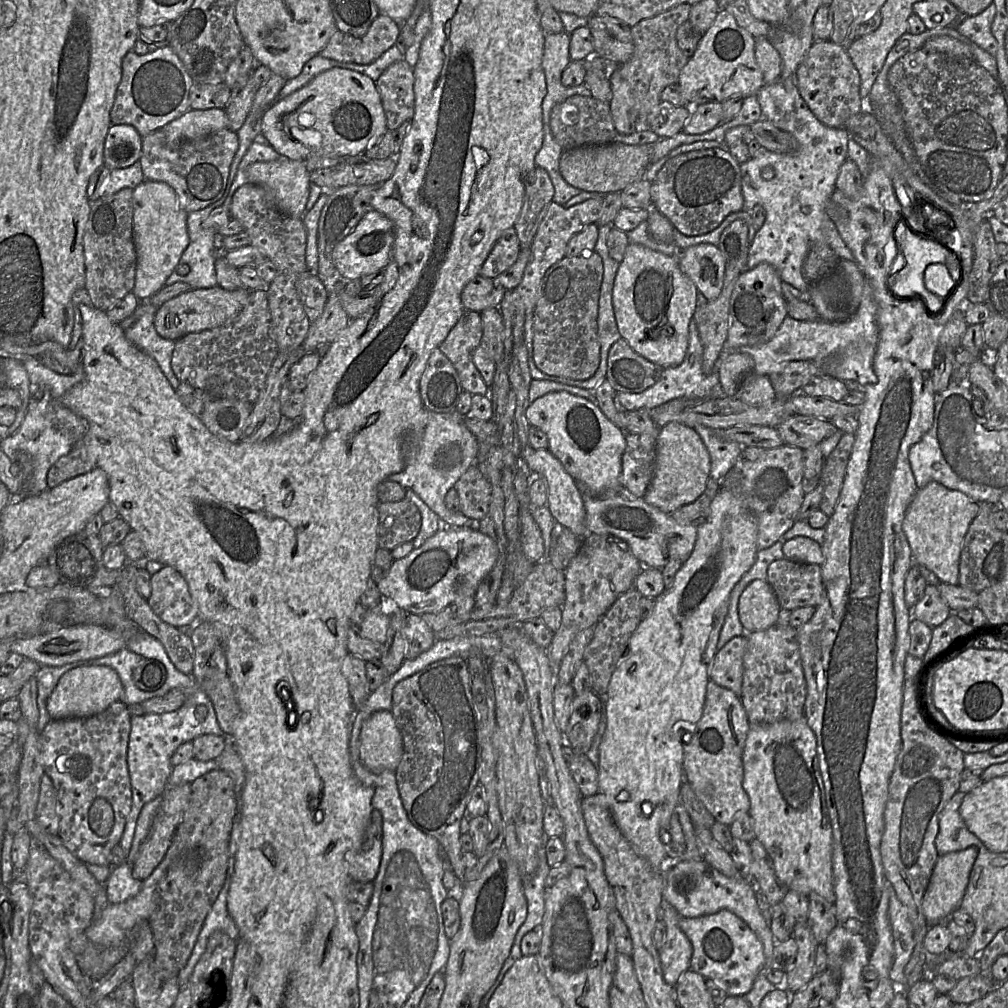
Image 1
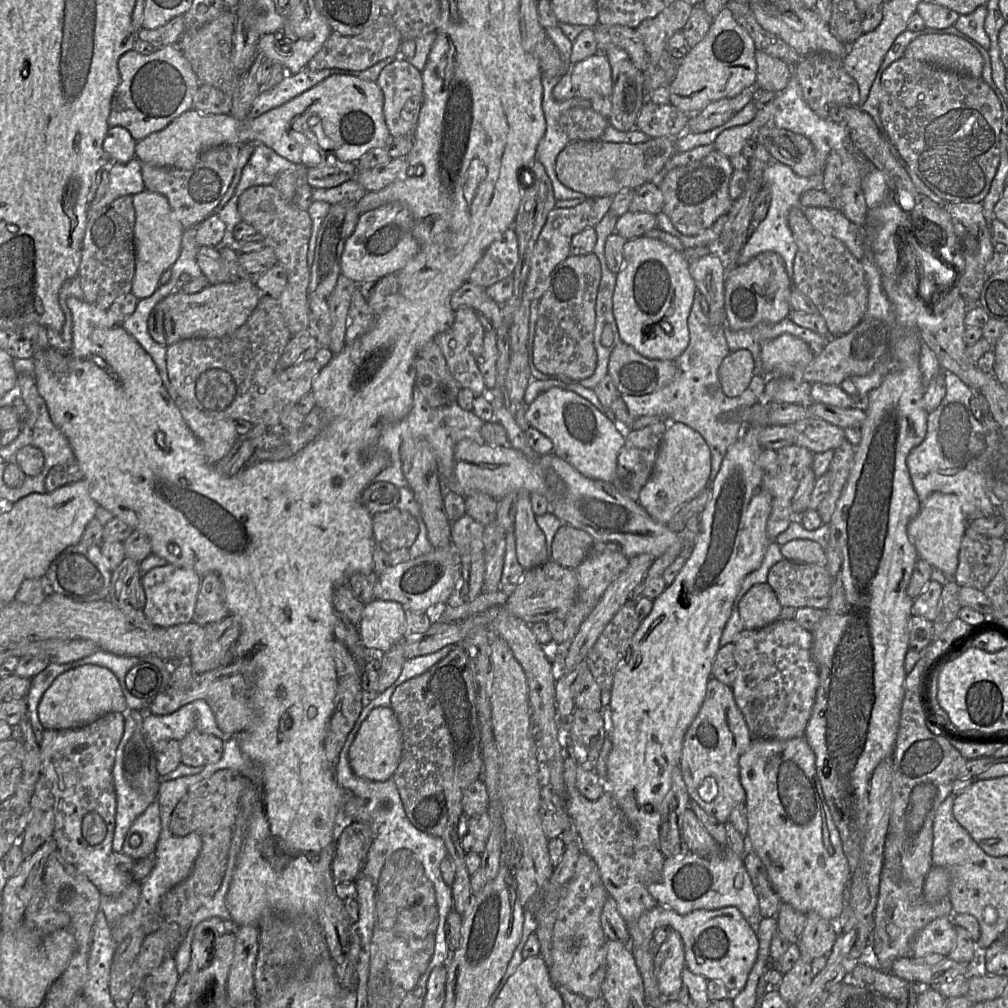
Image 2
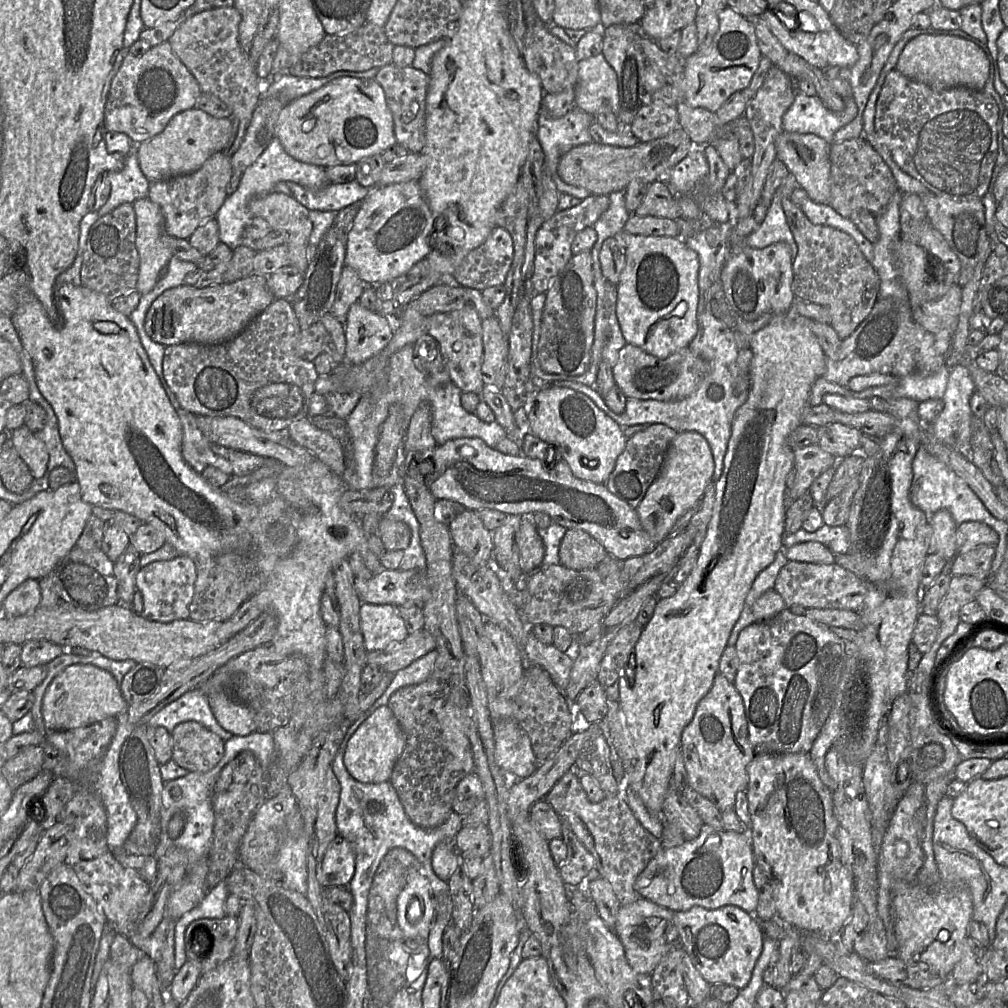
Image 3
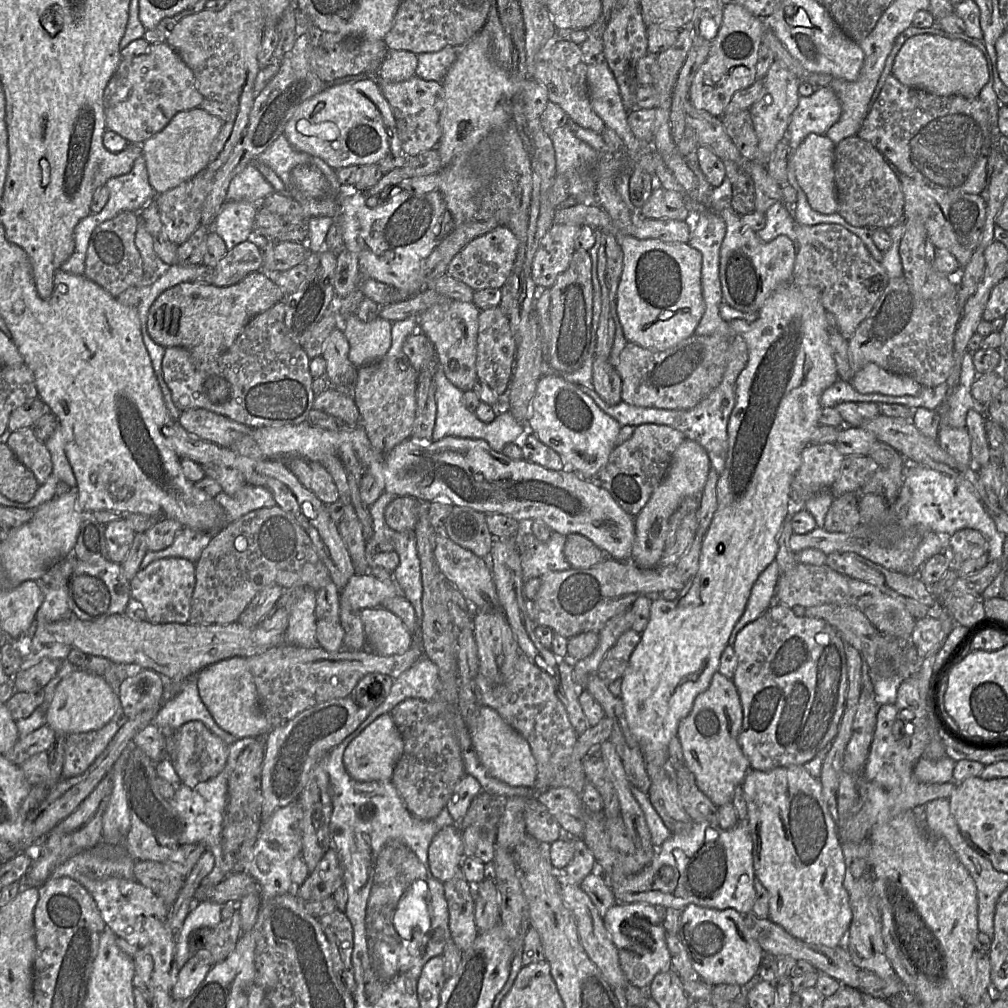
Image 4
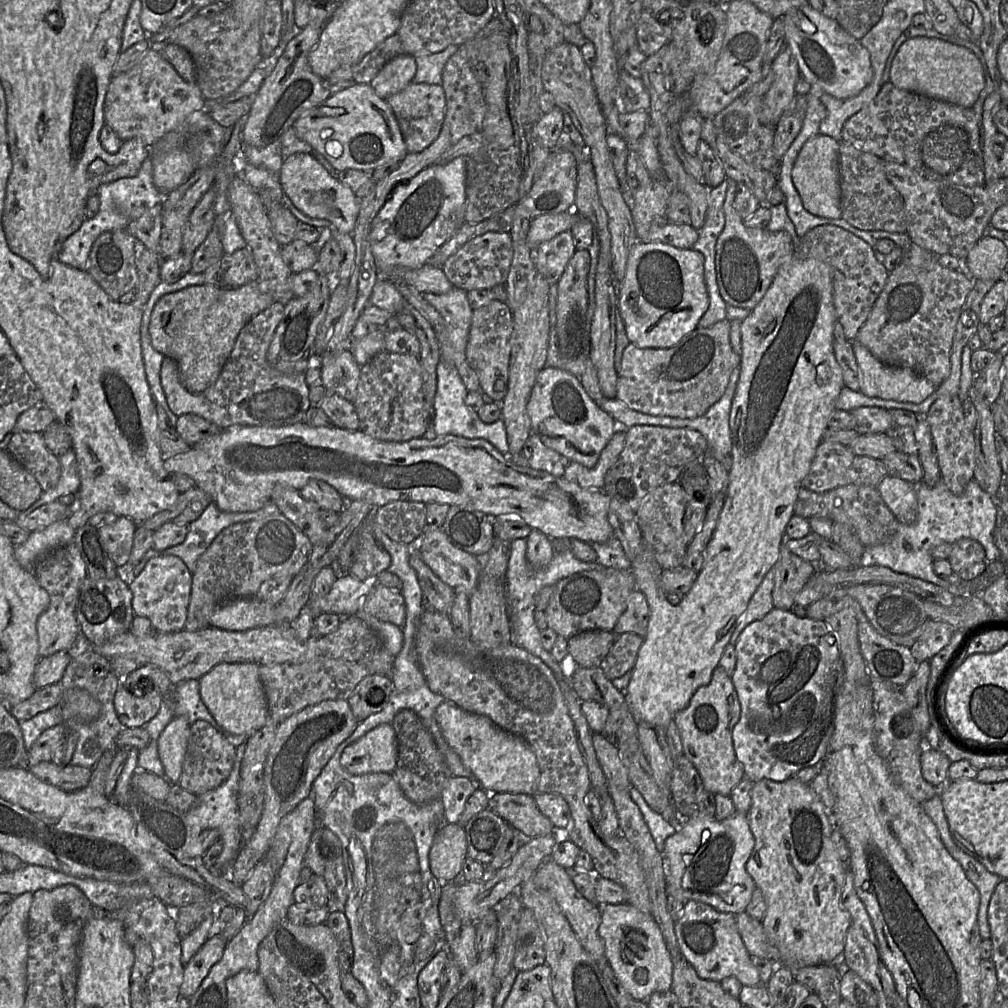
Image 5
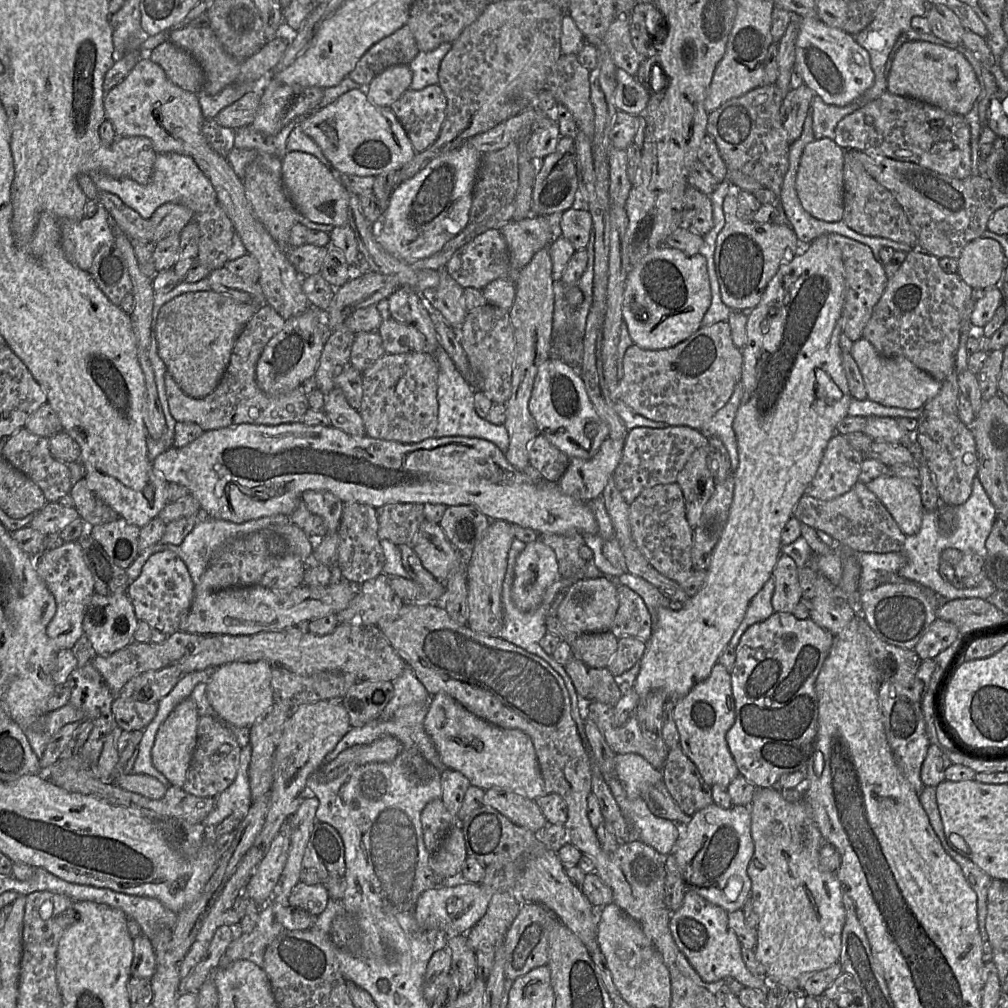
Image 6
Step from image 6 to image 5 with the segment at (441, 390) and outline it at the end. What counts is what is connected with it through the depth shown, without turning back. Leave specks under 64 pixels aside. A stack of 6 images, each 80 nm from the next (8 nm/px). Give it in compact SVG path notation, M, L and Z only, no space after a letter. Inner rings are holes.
M441 356L436 368L436 375L437 388L434 398L434 416L427 432L422 437L434 439L449 434L469 439L482 438L490 442L503 455L508 455L509 445L503 419L500 418L494 423L484 423L478 414L466 405L467 388L456 367L442 359Z

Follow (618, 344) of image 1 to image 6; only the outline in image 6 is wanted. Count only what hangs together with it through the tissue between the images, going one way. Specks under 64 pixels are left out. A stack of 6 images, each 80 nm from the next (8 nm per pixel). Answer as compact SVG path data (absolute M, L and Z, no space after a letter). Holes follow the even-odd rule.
M727 321L700 327L683 342L668 349L644 350L633 343L623 357L623 377L619 379L617 400L625 403L637 414L669 426L688 426L695 430L702 427L730 399L737 383L741 381L742 353L731 337Z

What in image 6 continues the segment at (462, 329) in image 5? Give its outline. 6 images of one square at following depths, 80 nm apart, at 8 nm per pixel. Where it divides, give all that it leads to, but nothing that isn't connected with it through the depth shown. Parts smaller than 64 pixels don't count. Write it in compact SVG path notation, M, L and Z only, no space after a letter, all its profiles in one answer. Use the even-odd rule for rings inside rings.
M445 266L438 272L439 284L419 291L419 294L442 314L459 340L467 314L463 298L464 288L451 278Z

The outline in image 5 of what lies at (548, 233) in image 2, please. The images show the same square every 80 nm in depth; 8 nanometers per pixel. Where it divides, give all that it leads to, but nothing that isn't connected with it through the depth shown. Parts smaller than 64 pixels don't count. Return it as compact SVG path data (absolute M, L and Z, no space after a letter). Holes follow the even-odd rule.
M570 230L541 243L534 251L537 273L541 274L550 285L557 283L575 251Z

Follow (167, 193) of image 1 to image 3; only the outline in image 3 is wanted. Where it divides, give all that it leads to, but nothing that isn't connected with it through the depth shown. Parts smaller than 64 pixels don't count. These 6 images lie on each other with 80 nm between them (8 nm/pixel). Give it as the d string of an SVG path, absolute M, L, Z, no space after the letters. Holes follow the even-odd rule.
M148 197L136 200L133 207L136 216L135 245L140 261L136 290L143 295L154 288L159 280L159 271L173 254L161 241L164 219L160 208Z

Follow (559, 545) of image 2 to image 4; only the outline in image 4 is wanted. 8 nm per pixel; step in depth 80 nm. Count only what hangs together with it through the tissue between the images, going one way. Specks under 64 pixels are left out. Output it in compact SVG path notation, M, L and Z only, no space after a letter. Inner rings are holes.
M571 533L566 536L564 556L571 568L587 569L603 561L606 553L587 537Z

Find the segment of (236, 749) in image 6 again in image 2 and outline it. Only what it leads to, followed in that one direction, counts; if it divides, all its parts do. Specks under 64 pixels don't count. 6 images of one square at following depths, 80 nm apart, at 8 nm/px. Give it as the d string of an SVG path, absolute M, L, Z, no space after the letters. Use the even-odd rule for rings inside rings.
M192 730L180 740L181 763L187 766L213 764L222 757L223 751L223 740L197 730Z

